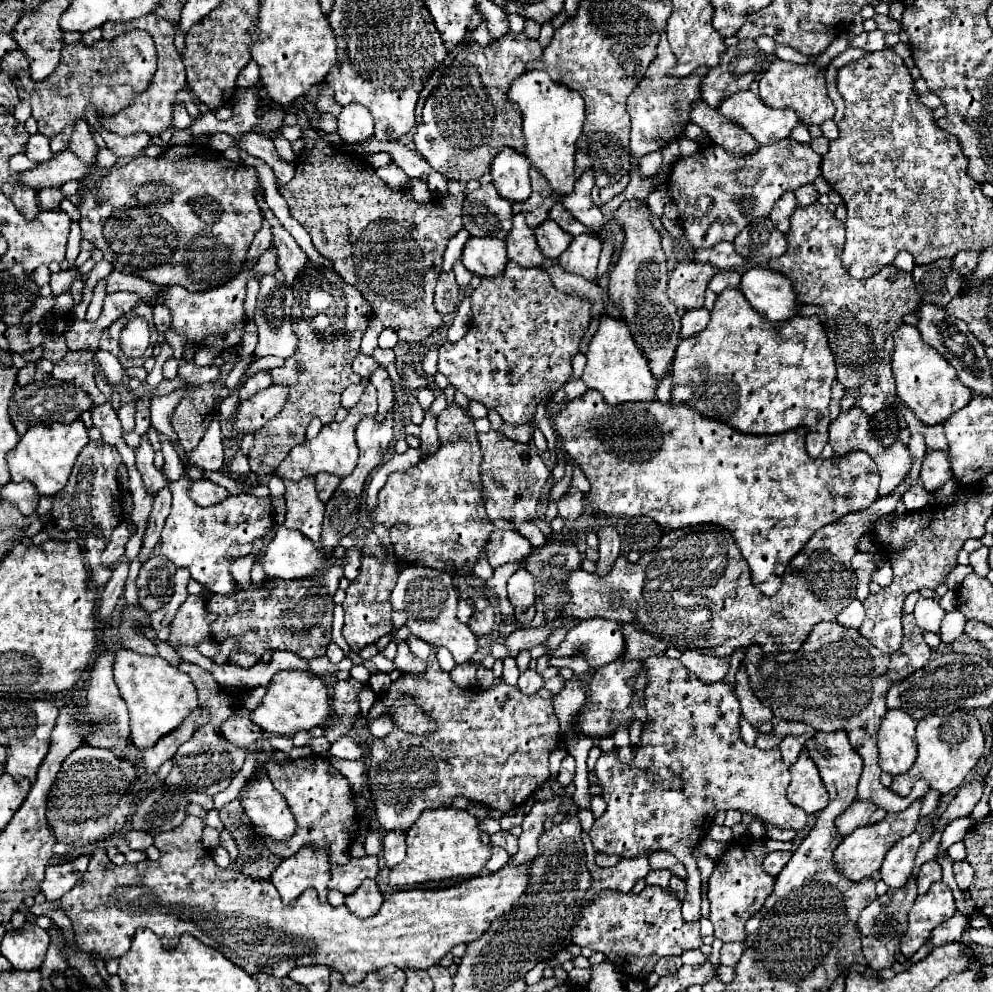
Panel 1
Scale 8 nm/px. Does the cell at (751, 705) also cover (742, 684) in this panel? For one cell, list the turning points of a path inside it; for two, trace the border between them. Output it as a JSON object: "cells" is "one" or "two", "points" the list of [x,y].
{"cells":"one","points":[[747,695]]}

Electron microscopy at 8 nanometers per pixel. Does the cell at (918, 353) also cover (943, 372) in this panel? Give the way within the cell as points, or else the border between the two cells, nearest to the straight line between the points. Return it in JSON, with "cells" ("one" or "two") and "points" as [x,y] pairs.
{"cells":"one","points":[[931,366]]}

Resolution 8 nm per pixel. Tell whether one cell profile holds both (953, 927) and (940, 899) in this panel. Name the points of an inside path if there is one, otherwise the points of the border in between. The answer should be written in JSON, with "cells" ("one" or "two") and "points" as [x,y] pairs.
{"cells":"two","points":[[929,942],[932,932],[940,924],[942,924],[943,921],[946,921],[948,920],[948,918],[954,916],[954,914],[957,911]]}

